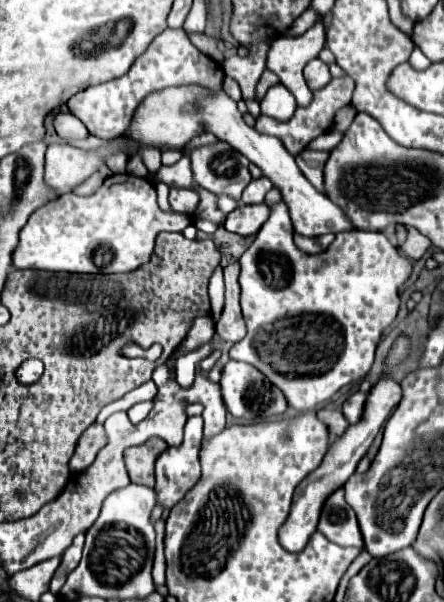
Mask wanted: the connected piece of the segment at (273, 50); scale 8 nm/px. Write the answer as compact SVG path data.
M315 22L303 36L277 38L267 52L267 68L275 72L285 88L297 98L297 104L309 104L311 90L303 78L303 66L325 46L325 26Z

